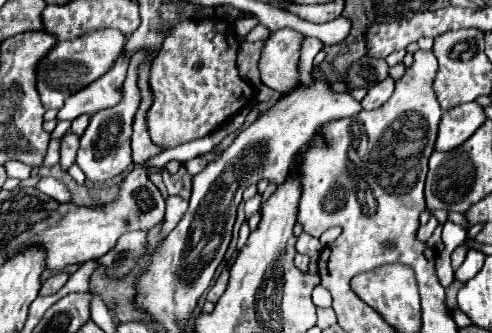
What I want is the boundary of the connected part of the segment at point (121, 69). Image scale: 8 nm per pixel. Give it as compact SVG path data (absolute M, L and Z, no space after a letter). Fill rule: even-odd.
M124 51L118 55L116 63L108 73L104 73L96 83L80 89L78 93L70 95L64 107L58 111L58 121L72 121L82 113L96 113L106 107L114 107L120 101L120 87L126 77L128 69L128 55Z

